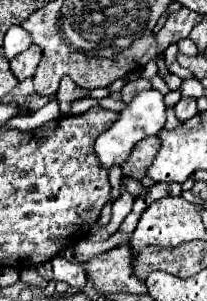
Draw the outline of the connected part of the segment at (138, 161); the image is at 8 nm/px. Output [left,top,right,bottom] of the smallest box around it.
[121,135,159,181]

